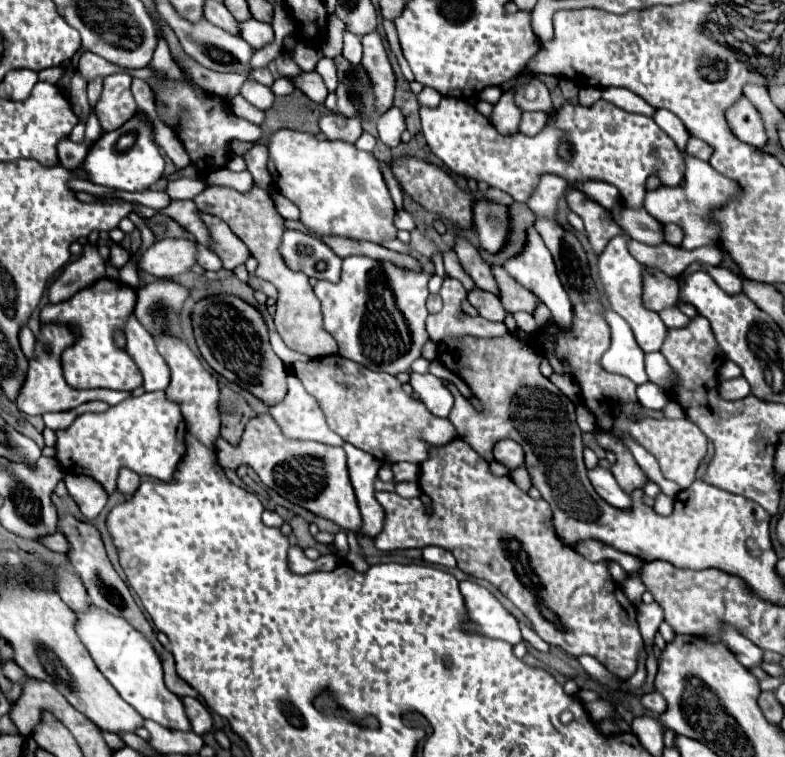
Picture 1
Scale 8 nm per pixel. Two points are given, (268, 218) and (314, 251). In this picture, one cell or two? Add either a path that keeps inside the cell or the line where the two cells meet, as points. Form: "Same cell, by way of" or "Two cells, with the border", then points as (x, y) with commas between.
Two cells, with the border (285, 230), (279, 247), (281, 259), (284, 260), (290, 270), (303, 272), (309, 279)

